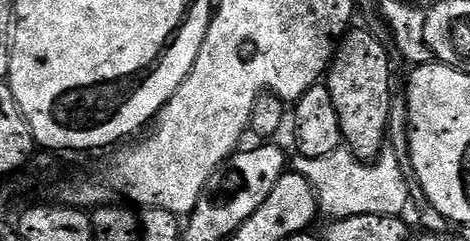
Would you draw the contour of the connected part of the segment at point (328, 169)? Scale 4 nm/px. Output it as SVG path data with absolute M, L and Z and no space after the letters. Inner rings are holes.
M348 150L332 152L327 154L327 158L297 156L294 161L294 164L293 161L291 164L292 171L311 182L319 197L320 211L324 215L326 212L330 221L359 214L401 216L404 208L410 207L408 184L395 154L390 150L382 151L372 162L357 160Z

